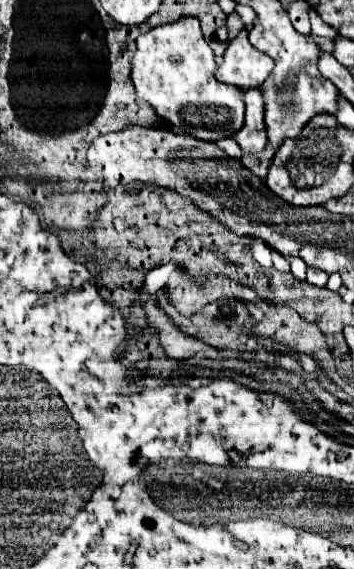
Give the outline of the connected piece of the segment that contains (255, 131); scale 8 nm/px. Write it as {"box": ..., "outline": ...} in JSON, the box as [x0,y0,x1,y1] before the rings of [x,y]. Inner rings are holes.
{"box":[235,87,267,153],"outline":[[[259,87],[245,91],[245,105],[245,125],[239,131],[239,135],[235,135],[235,141],[241,145],[245,153],[257,153],[263,151],[267,143],[267,131],[263,121],[265,101]]]}

